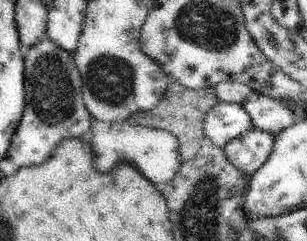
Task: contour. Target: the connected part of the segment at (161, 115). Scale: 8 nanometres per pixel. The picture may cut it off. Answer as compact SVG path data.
M174 81L154 109L147 112L136 112L127 119L127 122L130 125L142 125L173 133L179 141L181 161L187 162L198 155L205 138L203 130L205 117L218 102L217 97L213 94L213 88L194 91Z

